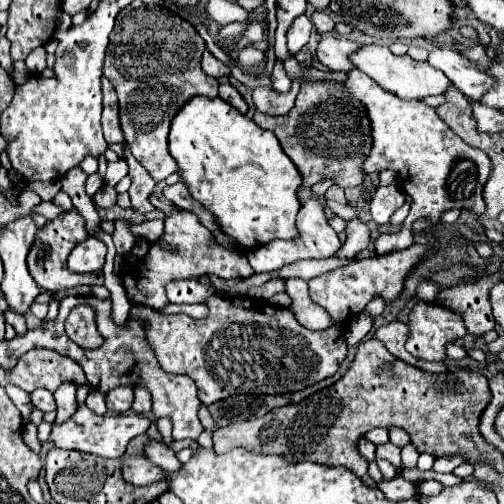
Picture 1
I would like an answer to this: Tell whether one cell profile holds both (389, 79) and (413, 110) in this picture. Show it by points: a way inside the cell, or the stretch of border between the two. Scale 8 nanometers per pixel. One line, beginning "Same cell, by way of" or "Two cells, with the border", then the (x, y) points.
Two cells, with the border (357, 68), (367, 73), (388, 93), (393, 93), (408, 101), (424, 100)

